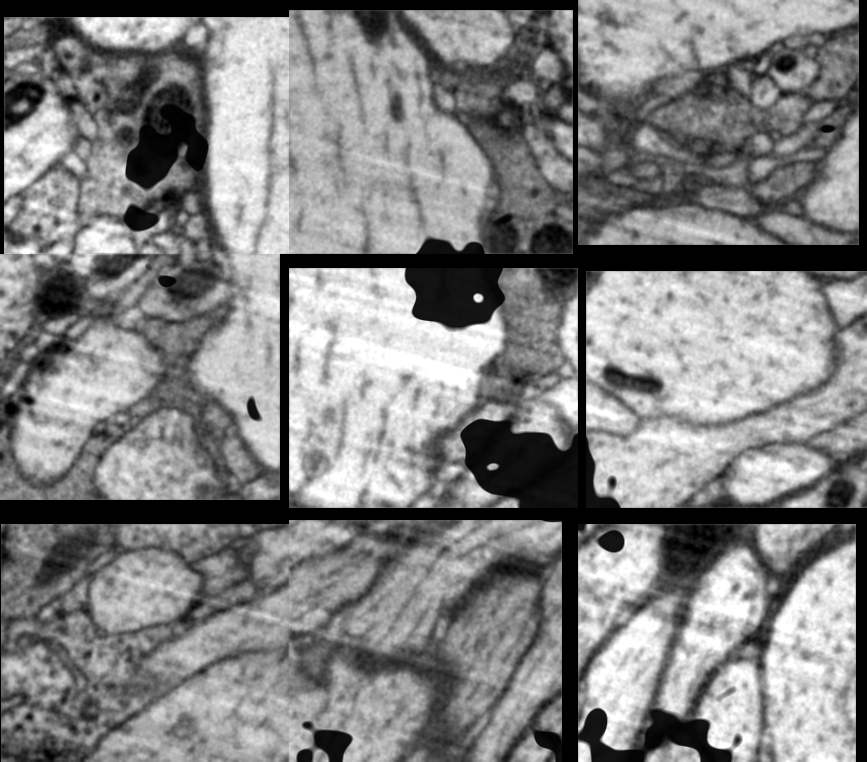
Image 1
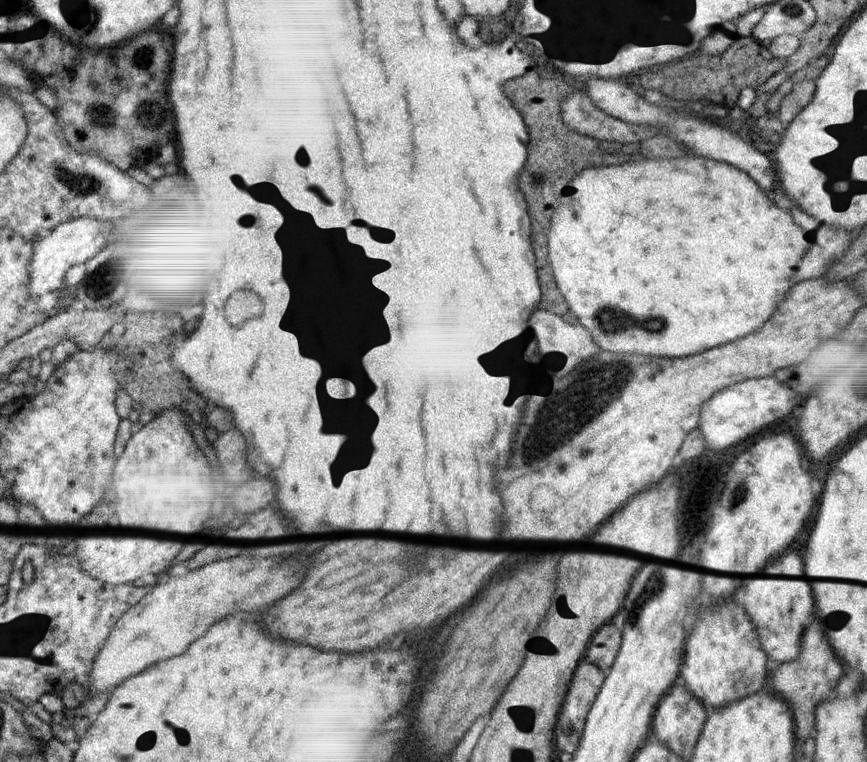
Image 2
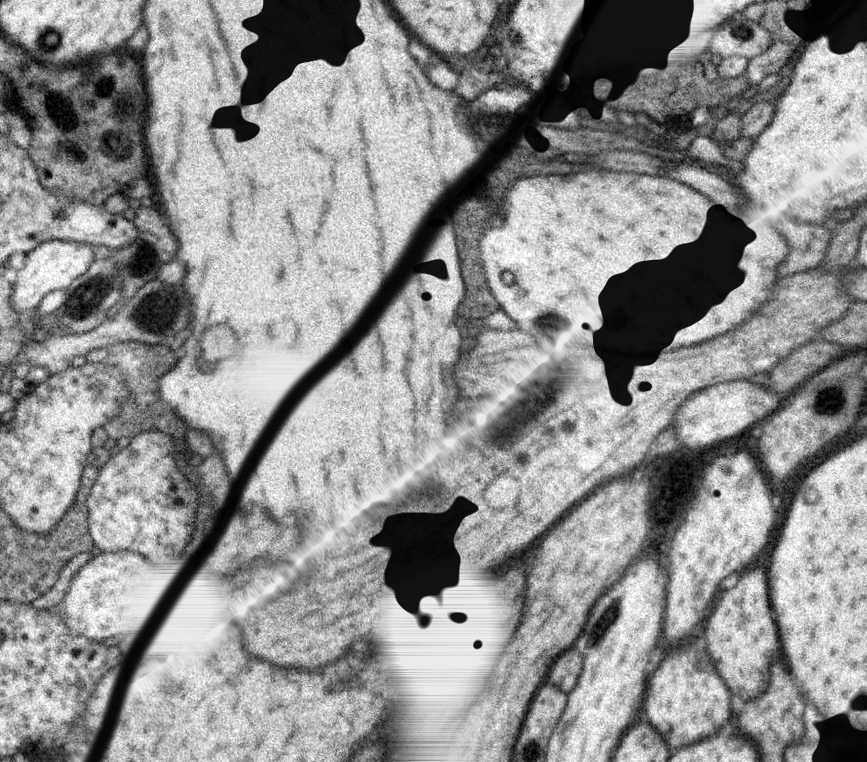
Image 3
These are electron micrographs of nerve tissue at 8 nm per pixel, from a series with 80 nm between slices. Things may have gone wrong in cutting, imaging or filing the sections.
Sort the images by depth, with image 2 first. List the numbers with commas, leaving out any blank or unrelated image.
2, 3, 1

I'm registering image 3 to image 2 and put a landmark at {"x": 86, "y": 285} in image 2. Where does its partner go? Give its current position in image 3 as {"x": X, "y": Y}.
{"x": 59, "y": 313}

